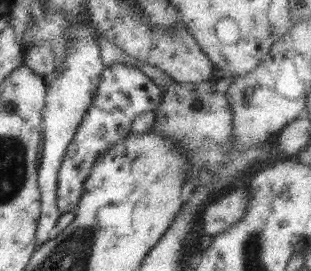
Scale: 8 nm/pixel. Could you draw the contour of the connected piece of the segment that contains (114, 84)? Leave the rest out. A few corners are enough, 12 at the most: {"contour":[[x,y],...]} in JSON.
{"contour":[[105,66],[59,169],[57,208],[75,213],[101,153],[161,105],[137,66]]}

